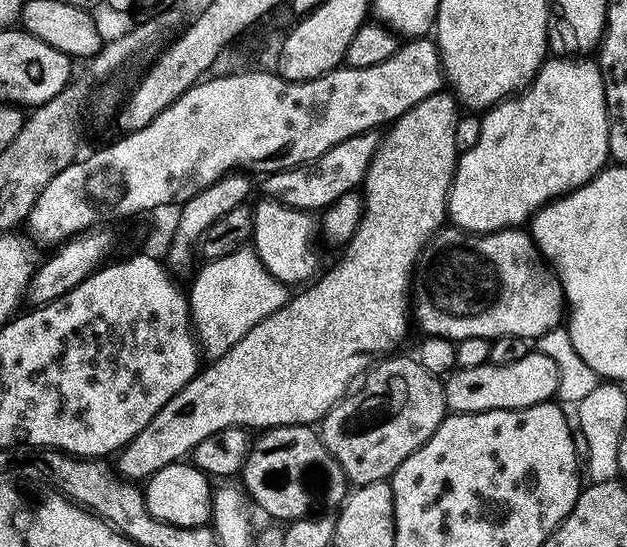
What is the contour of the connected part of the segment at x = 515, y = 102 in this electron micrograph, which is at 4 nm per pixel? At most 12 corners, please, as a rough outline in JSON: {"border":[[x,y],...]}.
{"border":[[543,61],[481,114],[453,228],[525,226],[611,160],[602,70]]}

